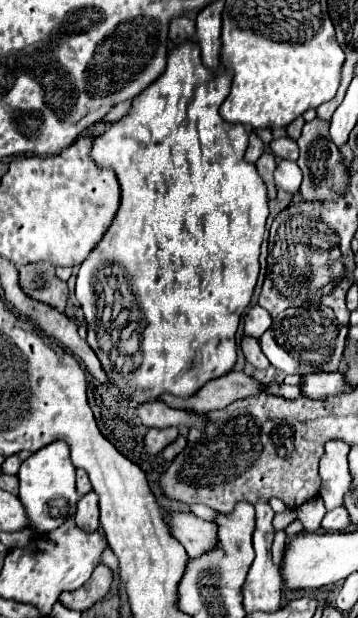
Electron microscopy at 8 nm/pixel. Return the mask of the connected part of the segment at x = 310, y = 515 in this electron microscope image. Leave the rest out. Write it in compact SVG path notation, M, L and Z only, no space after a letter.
M314 497L312 501L306 501L296 511L298 511L298 519L302 521L304 530L307 532L315 532L320 529L322 519L326 515L326 507L324 507L320 497Z

